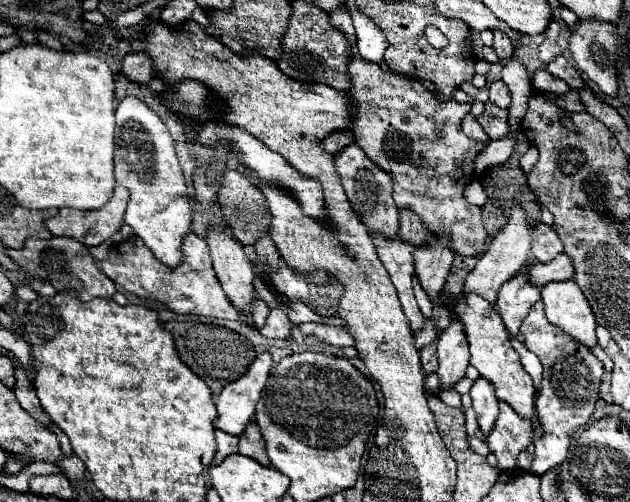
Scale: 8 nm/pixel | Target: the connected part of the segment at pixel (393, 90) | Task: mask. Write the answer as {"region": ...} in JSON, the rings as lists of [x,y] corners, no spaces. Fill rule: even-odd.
{"region":[[[356,47],[352,61],[348,65],[348,73],[352,77],[352,87],[348,89],[350,99],[354,101],[354,137],[356,143],[366,151],[366,155],[382,167],[386,173],[392,175],[394,181],[394,201],[398,209],[412,209],[422,221],[422,225],[450,241],[450,249],[456,255],[464,257],[480,257],[486,249],[488,235],[482,225],[482,211],[480,207],[470,205],[464,199],[464,187],[472,181],[474,171],[474,159],[484,149],[484,145],[478,145],[476,141],[470,141],[460,129],[460,121],[466,113],[470,113],[472,103],[458,103],[454,99],[440,101],[436,95],[432,95],[420,81],[406,79],[396,73],[386,73],[380,69],[378,63],[364,61]]]}

